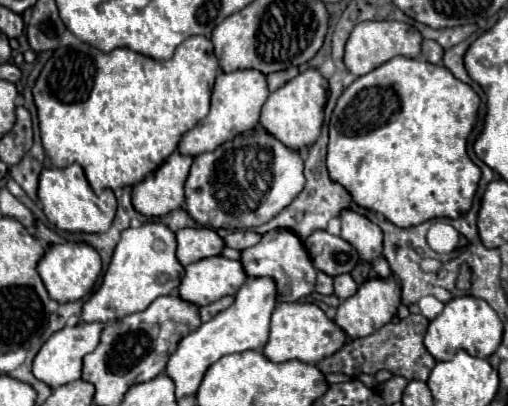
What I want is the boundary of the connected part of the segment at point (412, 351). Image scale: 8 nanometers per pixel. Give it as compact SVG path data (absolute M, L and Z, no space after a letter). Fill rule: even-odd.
M410 314L408 318L400 322L390 322L376 330L374 334L366 338L356 338L346 342L336 354L320 360L316 368L322 374L334 372L334 374L346 374L346 376L358 376L358 374L376 374L380 370L388 370L396 376L404 376L406 380L422 380L426 382L432 368L436 366L436 360L428 354L428 350L422 344L422 332L426 332L428 320L420 314Z

